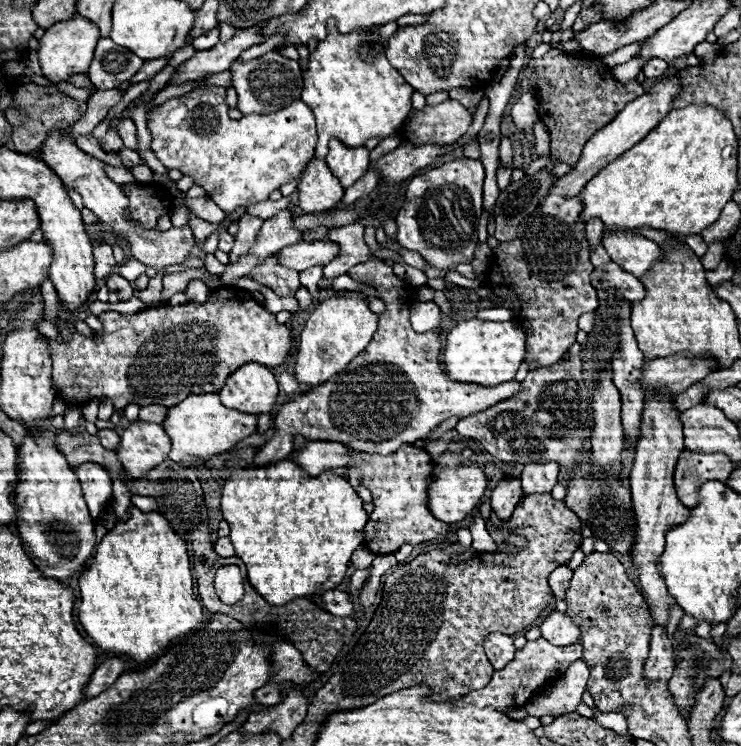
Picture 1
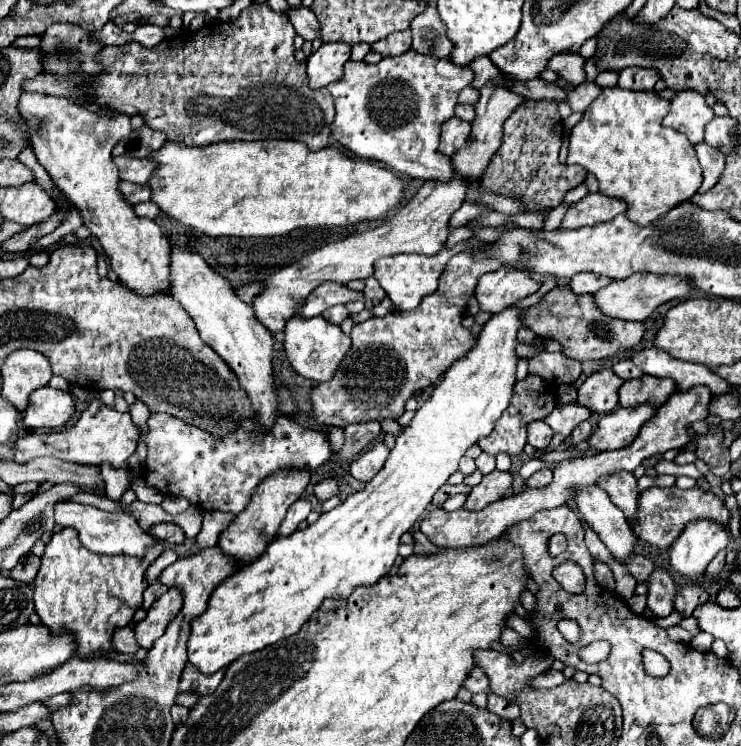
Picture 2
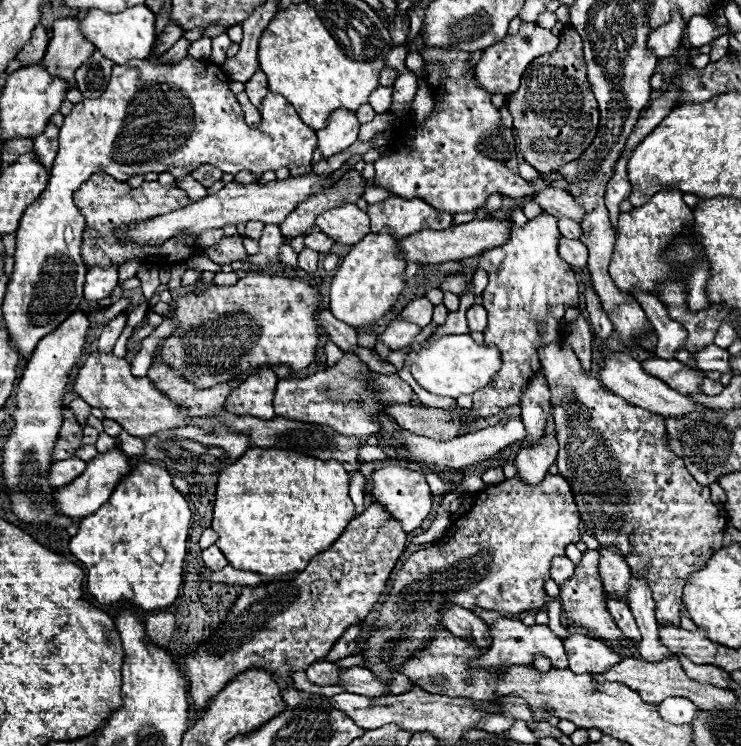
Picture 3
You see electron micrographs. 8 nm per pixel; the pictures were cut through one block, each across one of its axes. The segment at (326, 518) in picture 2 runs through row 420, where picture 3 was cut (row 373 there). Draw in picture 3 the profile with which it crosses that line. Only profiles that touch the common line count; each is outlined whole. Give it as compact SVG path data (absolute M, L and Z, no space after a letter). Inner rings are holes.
M448 334L434 342L420 342L408 352L404 360L414 380L428 392L444 398L458 398L462 394L474 394L476 390L488 386L496 372L500 370L500 354L496 348L486 344L478 346L470 334Z

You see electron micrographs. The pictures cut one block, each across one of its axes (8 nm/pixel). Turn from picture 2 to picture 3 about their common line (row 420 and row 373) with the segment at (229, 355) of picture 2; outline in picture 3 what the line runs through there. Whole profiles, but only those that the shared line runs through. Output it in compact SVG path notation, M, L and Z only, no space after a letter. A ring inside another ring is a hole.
M264 368L258 374L252 374L226 398L224 408L236 416L256 416L262 420L272 420L276 414L272 410L272 398L276 390L276 374Z

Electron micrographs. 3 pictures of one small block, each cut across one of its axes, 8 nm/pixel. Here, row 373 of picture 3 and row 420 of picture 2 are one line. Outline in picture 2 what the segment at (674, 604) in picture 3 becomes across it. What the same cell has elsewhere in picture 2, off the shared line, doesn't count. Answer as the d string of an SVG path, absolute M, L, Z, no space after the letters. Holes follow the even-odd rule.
M576 402L572 404L560 404L552 410L552 414L548 414L544 418L544 422L554 430L554 438L552 438L552 444L550 448L558 448L570 434L572 430L582 422L582 420L588 420L590 414L588 410L584 410L582 406L578 406Z

